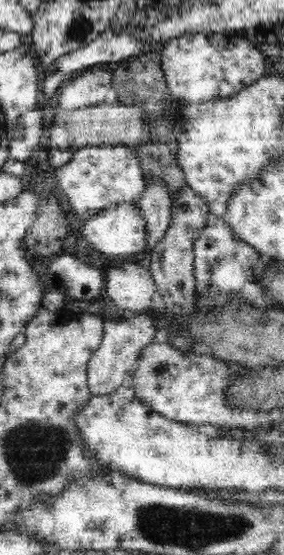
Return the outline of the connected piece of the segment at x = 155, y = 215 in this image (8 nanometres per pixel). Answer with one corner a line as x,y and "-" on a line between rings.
156,179
147,184
145,193
137,202
146,226
145,251
152,249
164,239
166,229
171,219
171,205
173,199
170,196
170,188
164,186
162,179

